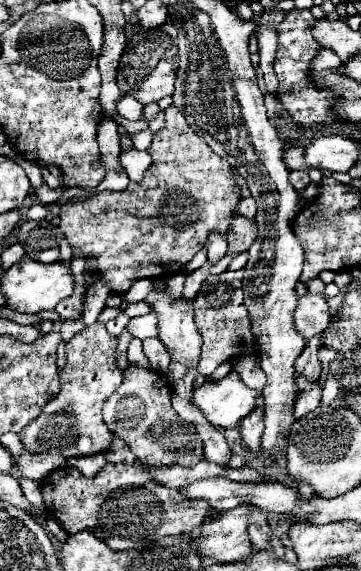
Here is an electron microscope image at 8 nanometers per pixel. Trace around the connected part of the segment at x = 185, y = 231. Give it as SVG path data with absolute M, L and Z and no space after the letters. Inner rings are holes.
M173 105L165 111L163 129L153 133L147 153L153 163L145 171L143 181L129 183L125 191L101 191L89 199L61 207L59 227L71 249L75 253L95 255L101 279L115 293L125 293L137 279L143 277L171 277L183 271L185 263L201 251L209 233L227 233L233 207L241 199L241 189L231 175L231 165L209 149L209 145L187 125L183 113Z

